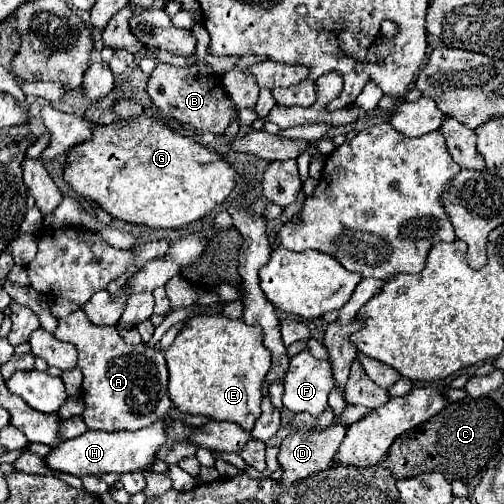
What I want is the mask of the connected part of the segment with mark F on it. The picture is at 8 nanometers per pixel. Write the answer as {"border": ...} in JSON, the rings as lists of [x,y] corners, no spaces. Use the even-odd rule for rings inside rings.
{"border":[[[308,350],[290,358],[284,382],[284,408],[290,412],[308,412],[320,418],[328,406],[328,394],[334,386],[330,364],[314,358]]]}

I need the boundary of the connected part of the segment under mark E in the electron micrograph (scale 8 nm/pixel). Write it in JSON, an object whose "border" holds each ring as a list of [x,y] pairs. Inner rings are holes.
{"border":[[[222,314],[214,316],[194,316],[180,330],[172,346],[164,352],[168,364],[168,396],[172,404],[192,416],[208,416],[212,420],[230,420],[242,430],[252,432],[254,422],[260,418],[262,384],[270,370],[270,352],[262,344],[262,330],[258,326],[248,326],[242,318],[230,320]]]}

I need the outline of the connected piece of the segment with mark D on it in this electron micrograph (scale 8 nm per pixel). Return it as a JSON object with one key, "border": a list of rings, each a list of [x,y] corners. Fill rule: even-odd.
{"border":[[[334,424],[334,426],[328,426],[326,430],[322,432],[290,432],[282,444],[280,444],[280,452],[278,452],[278,464],[280,468],[284,470],[284,474],[280,476],[278,484],[288,488],[292,486],[294,482],[300,482],[308,476],[314,476],[316,472],[322,472],[330,466],[336,450],[340,448],[342,440],[346,436],[346,426],[342,424]]]}

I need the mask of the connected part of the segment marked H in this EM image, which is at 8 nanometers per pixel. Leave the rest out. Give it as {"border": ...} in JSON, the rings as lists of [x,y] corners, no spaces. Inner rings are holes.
{"border":[[[162,420],[160,424],[152,424],[134,432],[104,432],[104,430],[88,430],[82,436],[62,440],[58,446],[50,450],[44,458],[46,466],[54,472],[64,472],[72,476],[86,476],[86,474],[106,474],[106,472],[142,472],[156,460],[156,450],[166,442],[166,428],[172,420]]]}

